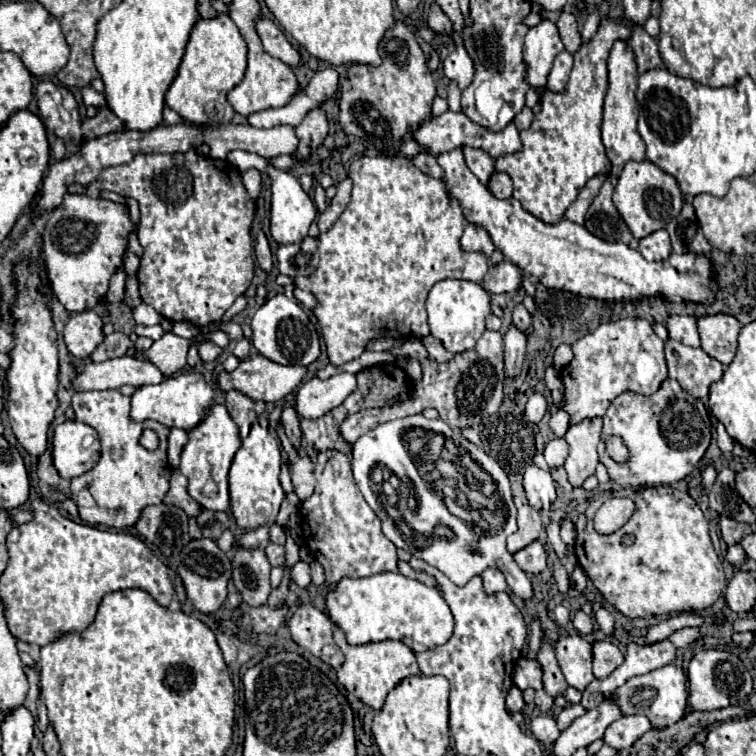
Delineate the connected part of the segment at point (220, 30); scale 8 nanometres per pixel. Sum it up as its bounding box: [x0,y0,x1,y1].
[166,14,246,124]

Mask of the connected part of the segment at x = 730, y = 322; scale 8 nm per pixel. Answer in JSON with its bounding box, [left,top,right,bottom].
[698,314,742,366]

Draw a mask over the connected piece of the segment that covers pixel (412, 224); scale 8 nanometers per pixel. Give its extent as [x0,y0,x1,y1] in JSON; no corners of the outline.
[294,156,488,366]

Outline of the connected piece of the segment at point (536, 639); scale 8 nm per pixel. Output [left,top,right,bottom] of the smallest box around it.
[526,618,542,658]

